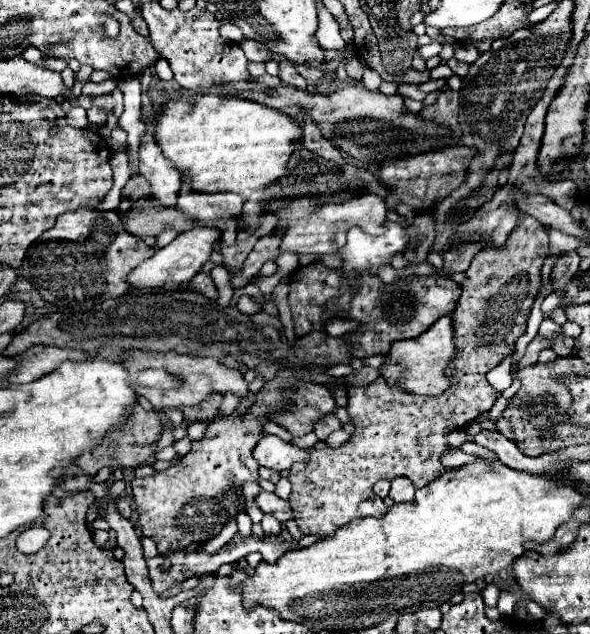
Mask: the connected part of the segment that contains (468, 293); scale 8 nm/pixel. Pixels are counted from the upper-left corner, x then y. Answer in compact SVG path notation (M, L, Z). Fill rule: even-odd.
M525 215L517 227L511 231L505 245L487 245L483 247L471 267L465 271L465 281L461 283L463 293L457 301L453 311L453 327L455 327L455 355L447 365L447 375L451 377L451 387L437 395L437 397L419 397L411 395L398 387L391 387L385 383L383 377L373 381L367 387L349 387L347 389L347 413L355 431L351 433L349 441L341 447L323 447L323 449L309 449L309 463L295 463L291 467L289 481L293 485L293 493L289 497L297 527L303 535L333 535L339 527L351 523L353 519L367 517L367 491L379 479L397 479L407 477L415 489L421 489L435 481L439 475L449 471L441 463L441 455L449 449L445 445L445 435L451 431L463 429L469 421L475 421L483 411L489 411L499 393L487 383L489 369L497 367L507 355L515 351L517 339L527 331L527 319L533 307L533 301L541 287L541 267L549 251L549 237L545 225L537 219Z

